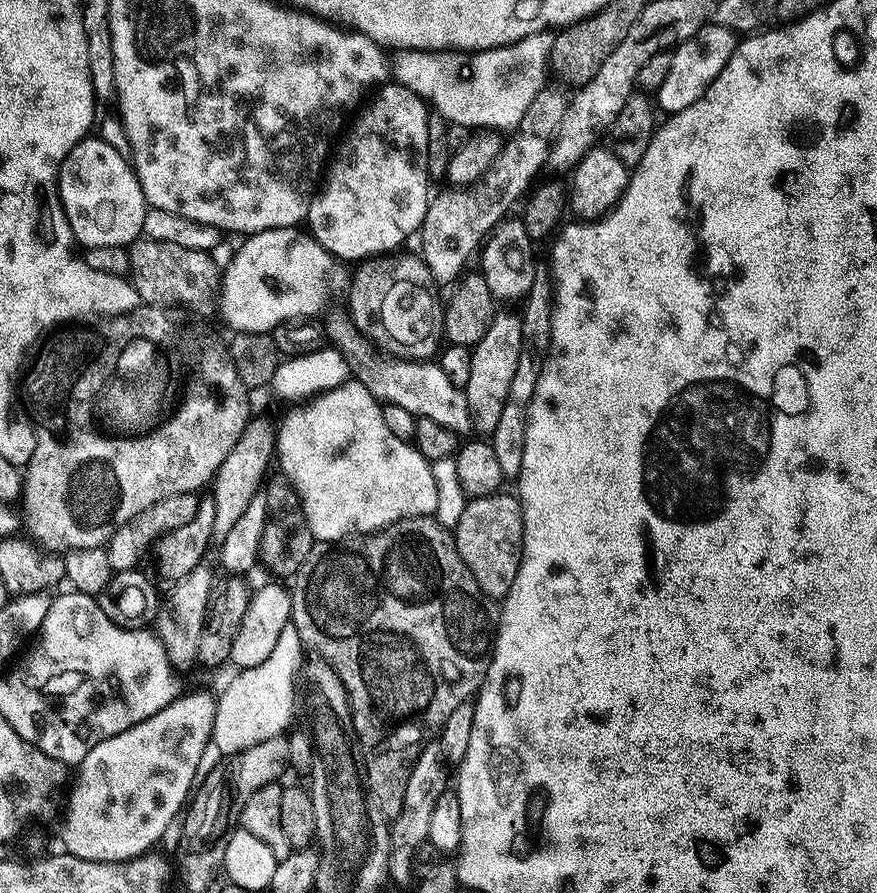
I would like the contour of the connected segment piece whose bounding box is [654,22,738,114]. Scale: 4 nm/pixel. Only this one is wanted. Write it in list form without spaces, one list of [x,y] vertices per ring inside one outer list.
[[[715,22],[704,24],[690,39],[681,40],[671,53],[672,61],[666,80],[654,92],[654,100],[659,111],[664,111],[664,114],[675,114],[698,102],[698,98],[704,96],[710,82],[714,82],[714,78],[722,74],[722,66],[730,62],[730,54],[734,54],[737,43],[737,33]]]

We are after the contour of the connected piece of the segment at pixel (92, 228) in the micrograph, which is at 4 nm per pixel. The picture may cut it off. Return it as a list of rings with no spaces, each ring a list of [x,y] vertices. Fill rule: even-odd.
[[[92,139],[78,141],[61,161],[60,201],[77,245],[123,249],[133,240],[141,239],[149,205],[144,203],[142,186],[129,157],[104,140]]]

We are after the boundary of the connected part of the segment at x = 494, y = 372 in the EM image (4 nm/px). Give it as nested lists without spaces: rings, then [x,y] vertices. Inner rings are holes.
[[[497,311],[490,328],[472,348],[470,358],[470,382],[464,387],[468,409],[472,415],[473,429],[478,433],[491,434],[502,418],[502,406],[508,404],[510,382],[514,382],[514,370],[518,370],[518,354],[522,354],[522,322],[514,311]]]

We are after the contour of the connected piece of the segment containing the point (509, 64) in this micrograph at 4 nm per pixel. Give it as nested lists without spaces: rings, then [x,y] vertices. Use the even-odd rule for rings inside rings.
[[[545,30],[535,32],[513,44],[501,48],[487,48],[481,52],[463,50],[425,50],[422,48],[405,48],[391,57],[390,72],[395,81],[406,90],[418,94],[420,99],[430,102],[445,116],[445,121],[453,124],[465,124],[470,130],[515,130],[522,122],[522,114],[534,102],[534,94],[545,87],[544,75],[550,72],[550,57],[554,46],[554,35]]]

